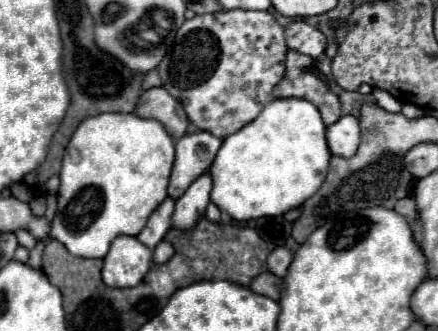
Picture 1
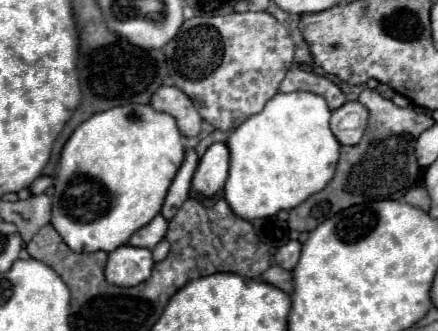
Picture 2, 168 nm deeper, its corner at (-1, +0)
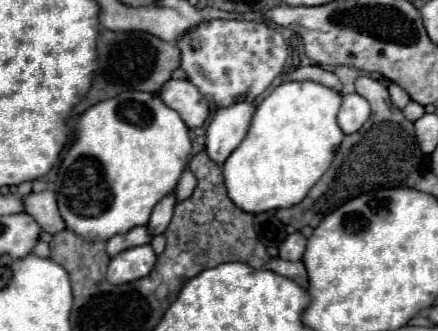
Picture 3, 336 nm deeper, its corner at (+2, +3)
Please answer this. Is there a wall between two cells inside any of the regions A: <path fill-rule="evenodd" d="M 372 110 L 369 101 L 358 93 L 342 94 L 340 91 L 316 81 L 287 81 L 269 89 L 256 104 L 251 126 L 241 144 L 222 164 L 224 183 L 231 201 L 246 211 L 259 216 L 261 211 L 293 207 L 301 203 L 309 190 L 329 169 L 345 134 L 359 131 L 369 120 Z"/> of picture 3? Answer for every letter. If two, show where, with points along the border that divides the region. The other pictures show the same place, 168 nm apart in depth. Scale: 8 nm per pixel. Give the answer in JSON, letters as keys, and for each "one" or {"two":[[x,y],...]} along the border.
{"A":{"two":[[342,94],[341,104],[336,115],[336,123],[346,133]]}}

